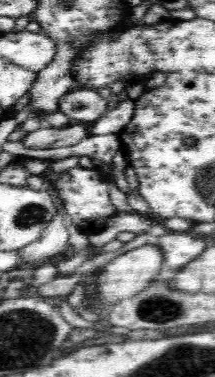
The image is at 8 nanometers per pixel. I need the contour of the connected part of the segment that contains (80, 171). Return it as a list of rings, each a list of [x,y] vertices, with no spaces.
[[[74,166],[62,175],[59,173],[53,184],[59,189],[58,202],[65,207],[68,223],[73,223],[87,236],[102,232],[107,227],[107,222],[118,212],[111,203],[108,182],[97,168]]]

